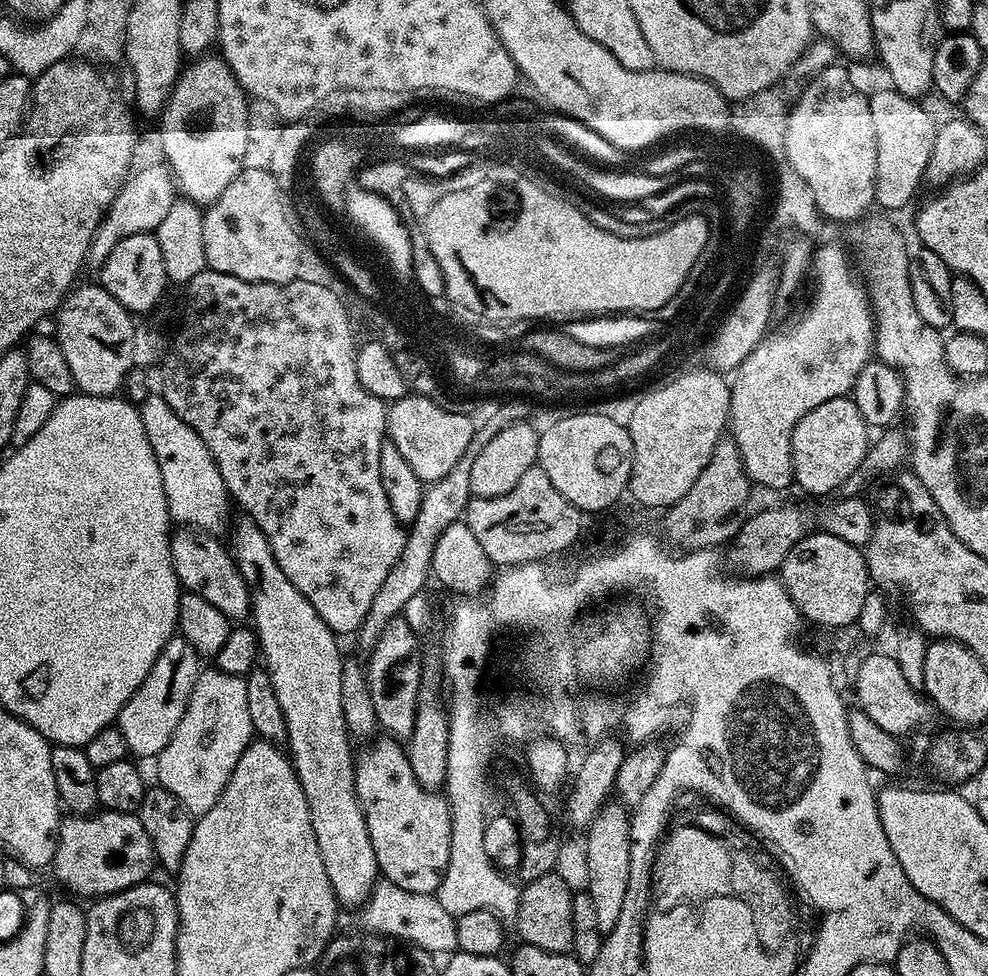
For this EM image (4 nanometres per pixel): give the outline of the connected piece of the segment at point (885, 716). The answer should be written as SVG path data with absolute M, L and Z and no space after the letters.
M886 654L879 655L865 655L861 659L860 671L854 681L856 700L860 703L857 705L859 711L870 714L870 718L874 718L874 722L878 722L882 730L894 734L897 738L904 738L907 732L912 732L919 724L926 723L931 718L933 709L918 689L906 682L902 670L898 670L898 662L894 662L894 658Z

